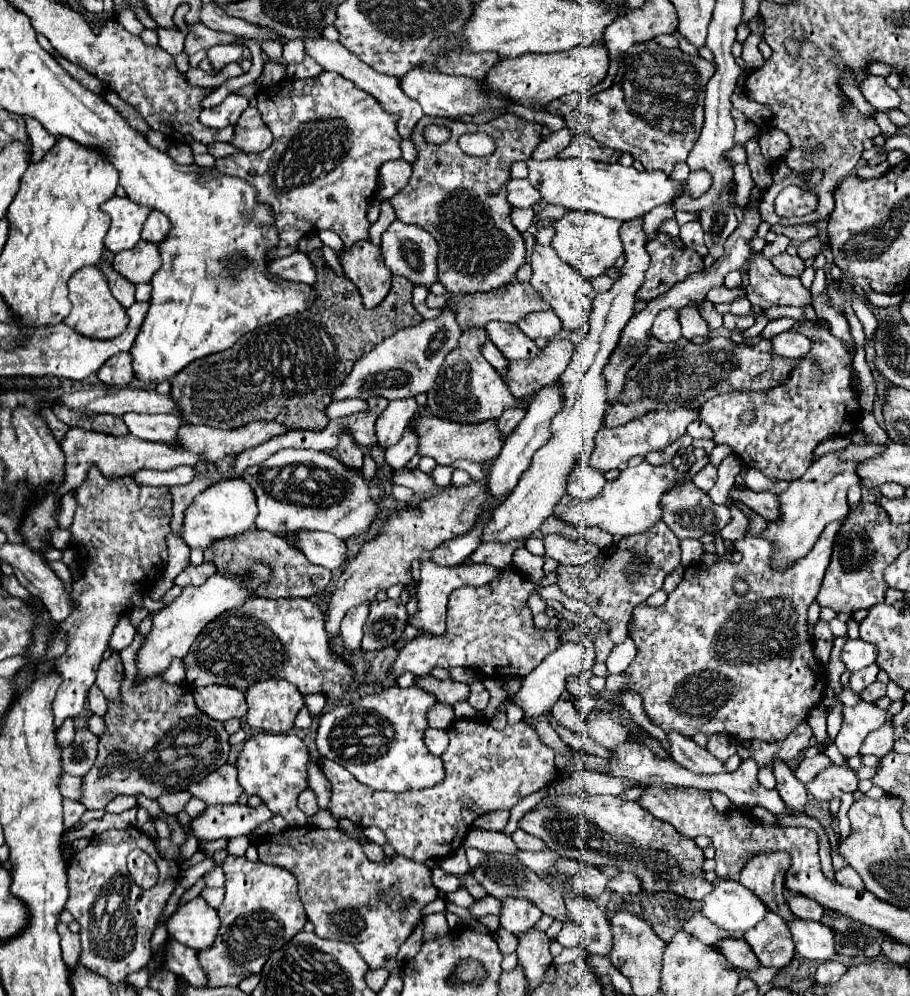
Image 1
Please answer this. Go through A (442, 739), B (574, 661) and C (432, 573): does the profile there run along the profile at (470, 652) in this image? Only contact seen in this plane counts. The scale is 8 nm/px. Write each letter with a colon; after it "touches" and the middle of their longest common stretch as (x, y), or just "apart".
A: apart
B: touches (541, 660)
C: touches (447, 604)

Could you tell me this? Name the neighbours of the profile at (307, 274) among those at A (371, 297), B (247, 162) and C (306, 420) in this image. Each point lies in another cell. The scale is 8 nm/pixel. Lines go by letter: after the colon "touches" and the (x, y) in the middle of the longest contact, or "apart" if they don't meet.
A: apart
B: touches (282, 256)
C: touches (313, 267)

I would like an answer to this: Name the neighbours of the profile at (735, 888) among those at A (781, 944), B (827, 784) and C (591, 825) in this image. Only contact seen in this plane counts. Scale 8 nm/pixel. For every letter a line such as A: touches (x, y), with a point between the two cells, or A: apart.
A: touches (757, 922)
B: apart
C: touches (708, 893)

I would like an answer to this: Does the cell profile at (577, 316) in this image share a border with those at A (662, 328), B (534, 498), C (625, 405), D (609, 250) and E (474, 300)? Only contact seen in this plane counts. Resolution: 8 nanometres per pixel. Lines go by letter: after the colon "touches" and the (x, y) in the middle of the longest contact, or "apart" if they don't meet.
A: apart
B: touches (590, 313)
C: apart
D: touches (568, 263)
E: touches (540, 295)

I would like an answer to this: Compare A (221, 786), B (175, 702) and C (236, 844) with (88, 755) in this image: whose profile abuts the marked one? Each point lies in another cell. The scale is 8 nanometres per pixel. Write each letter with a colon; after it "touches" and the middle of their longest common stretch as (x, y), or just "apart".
A: apart
B: touches (96, 758)
C: apart

